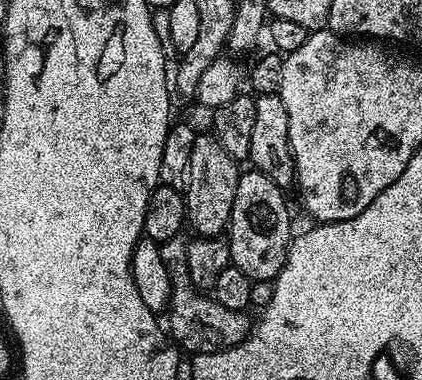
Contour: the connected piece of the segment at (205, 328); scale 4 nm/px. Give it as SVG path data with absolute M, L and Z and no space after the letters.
M183 235L159 244L161 261L165 261L165 269L169 269L169 281L171 282L171 302L169 314L166 316L168 319L165 319L170 338L184 352L186 352L185 350L191 351L192 356L214 351L227 351L251 334L253 319L250 319L250 314L225 309L225 305L221 305L210 294L204 293L193 285L193 281L189 277L187 244L188 240Z

